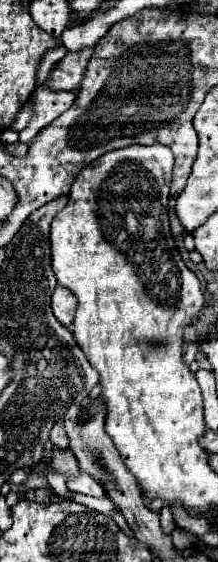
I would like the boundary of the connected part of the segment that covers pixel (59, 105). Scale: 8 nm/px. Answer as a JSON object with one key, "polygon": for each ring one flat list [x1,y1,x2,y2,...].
{"polygon":[[39,86,35,90,33,98,35,98,35,116,27,124,27,128,23,132,19,132,19,140,23,144,29,144,43,126,47,126,59,114,63,114,71,106,71,102,75,100,75,92,53,94,53,90,45,90,43,86]]}

